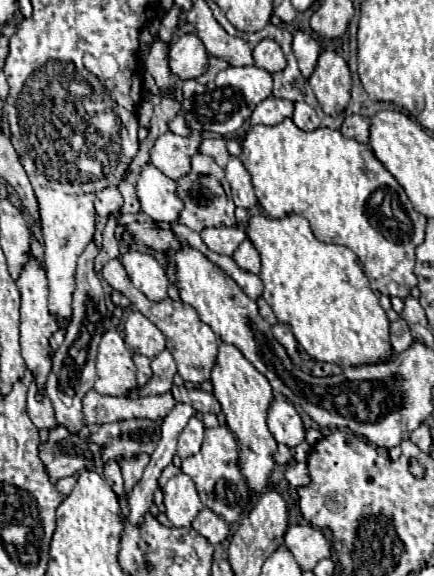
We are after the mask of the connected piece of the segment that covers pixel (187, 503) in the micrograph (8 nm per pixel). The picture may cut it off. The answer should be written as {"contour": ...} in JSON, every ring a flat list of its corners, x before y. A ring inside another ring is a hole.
{"contour":[[187,474,173,476,163,486,163,492,165,492,165,498,163,498,165,514,171,520,171,524,177,528,191,526,195,516,205,508,203,502,199,500,193,480]]}

